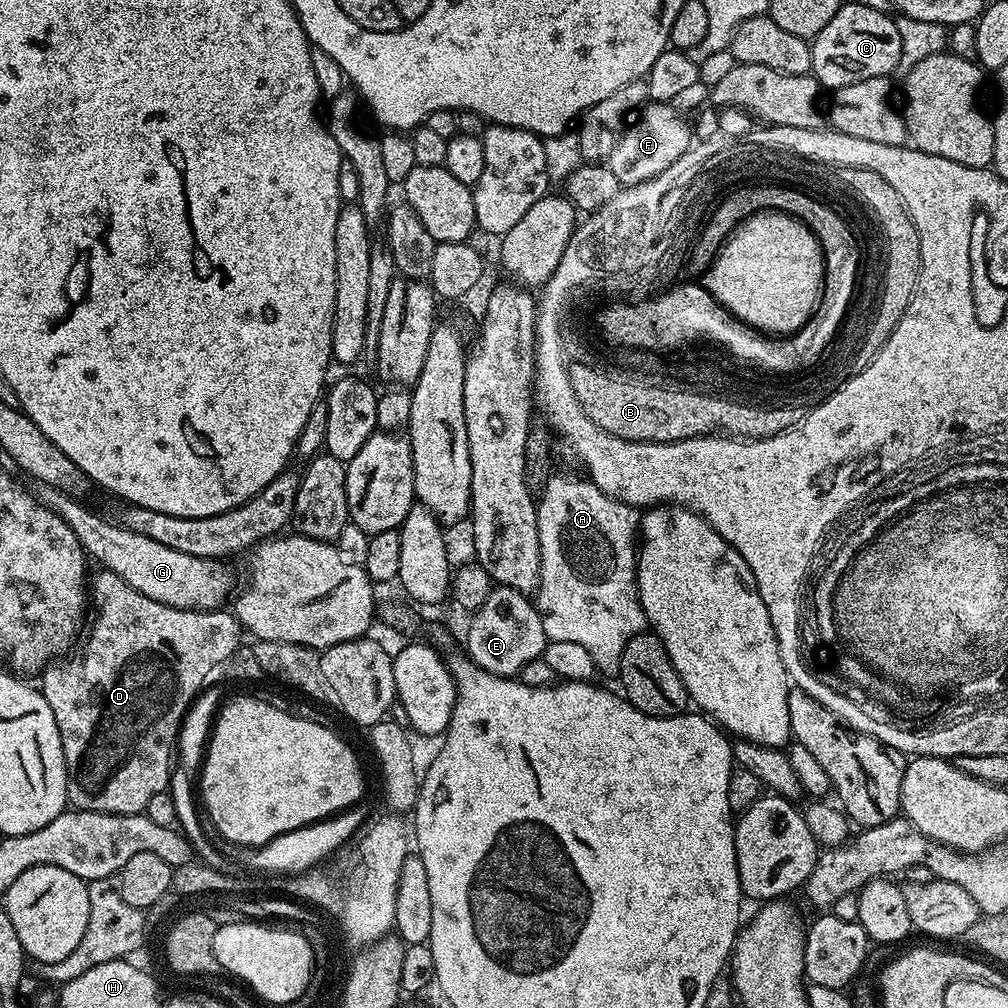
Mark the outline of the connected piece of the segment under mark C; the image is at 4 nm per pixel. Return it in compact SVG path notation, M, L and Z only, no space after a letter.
M855 2L841 3L838 14L830 18L829 24L811 41L812 46L812 71L821 89L835 90L850 86L852 83L864 83L879 76L891 77L895 67L900 63L902 54L901 35L892 16L888 17L887 11L879 12L870 6L858 6Z

